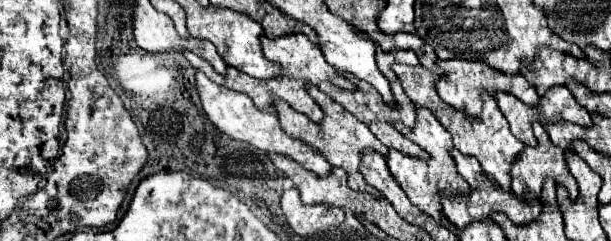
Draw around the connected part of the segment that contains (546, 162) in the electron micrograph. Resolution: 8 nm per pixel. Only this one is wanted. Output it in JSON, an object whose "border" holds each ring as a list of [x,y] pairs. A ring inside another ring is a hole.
{"border":[[[535,123],[533,131],[535,131],[535,137],[537,137],[539,145],[537,147],[525,147],[523,153],[521,153],[521,157],[519,157],[519,161],[515,161],[515,165],[513,165],[513,183],[511,183],[513,193],[519,199],[525,199],[525,201],[541,199],[541,189],[543,189],[545,181],[553,179],[557,185],[563,185],[569,191],[569,199],[575,201],[579,197],[579,189],[577,189],[575,177],[567,169],[567,161],[563,157],[563,151],[551,143],[551,139],[549,139],[549,135],[547,135],[547,131],[545,131],[543,125]]]}

